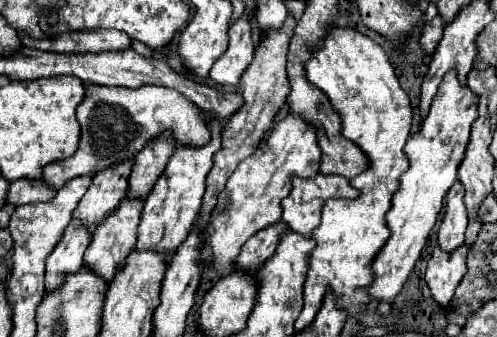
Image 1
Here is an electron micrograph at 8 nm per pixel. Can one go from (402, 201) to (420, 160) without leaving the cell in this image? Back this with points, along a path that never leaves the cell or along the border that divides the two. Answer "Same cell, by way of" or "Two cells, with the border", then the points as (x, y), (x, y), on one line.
Same cell, by way of (411, 181)

